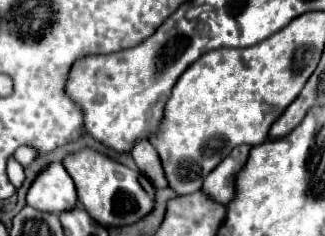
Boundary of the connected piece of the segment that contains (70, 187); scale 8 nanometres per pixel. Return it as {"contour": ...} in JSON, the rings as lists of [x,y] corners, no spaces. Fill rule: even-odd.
{"contour":[[[51,163],[31,185],[27,205],[45,213],[63,213],[77,207],[73,179],[61,163]]]}

